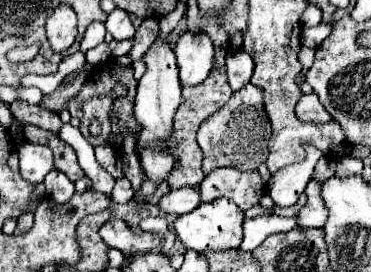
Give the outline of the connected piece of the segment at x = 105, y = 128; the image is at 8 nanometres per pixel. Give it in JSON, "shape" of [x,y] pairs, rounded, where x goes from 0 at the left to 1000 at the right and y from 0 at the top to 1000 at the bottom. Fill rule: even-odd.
{"shape":[[[251,357],[221,386],[224,430],[218,430],[213,474],[248,537],[291,529],[291,493],[299,482],[294,438],[299,393],[305,393],[305,364],[294,364],[294,357]],[[245,430],[267,430],[267,445],[272,445],[272,489],[261,504],[245,504],[240,474],[235,474],[235,452]]]}

